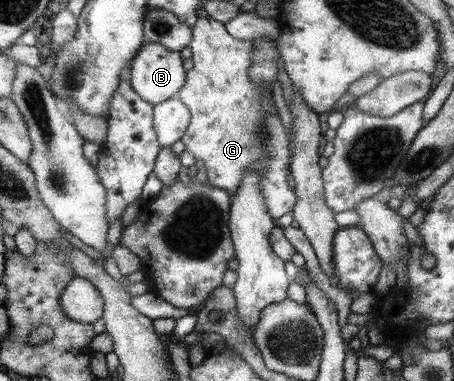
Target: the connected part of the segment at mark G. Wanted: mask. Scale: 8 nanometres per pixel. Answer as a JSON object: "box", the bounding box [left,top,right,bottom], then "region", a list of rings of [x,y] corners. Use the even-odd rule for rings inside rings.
{"box":[177,16,296,222],"region":[[[199,16],[191,31],[193,32],[193,40],[189,46],[192,49],[194,66],[192,66],[192,70],[186,72],[185,84],[177,95],[180,102],[190,110],[191,116],[190,125],[187,126],[181,141],[185,144],[185,150],[191,152],[196,160],[204,162],[208,172],[207,183],[214,188],[226,190],[232,198],[242,184],[245,168],[249,164],[266,157],[269,164],[258,171],[262,176],[258,184],[260,184],[260,192],[264,195],[270,216],[275,222],[284,214],[293,212],[296,202],[296,189],[288,185],[288,172],[290,170],[287,166],[289,159],[287,130],[282,126],[280,115],[274,106],[272,91],[256,85],[248,77],[248,70],[254,64],[252,63],[253,41],[232,38],[225,24],[210,16]]]}

